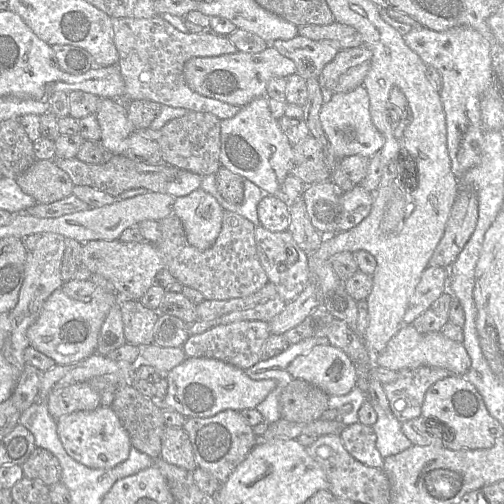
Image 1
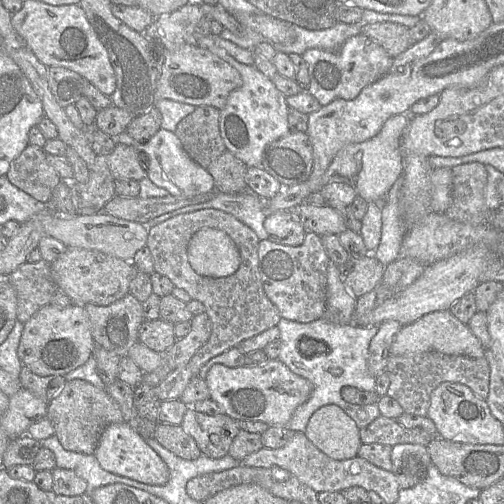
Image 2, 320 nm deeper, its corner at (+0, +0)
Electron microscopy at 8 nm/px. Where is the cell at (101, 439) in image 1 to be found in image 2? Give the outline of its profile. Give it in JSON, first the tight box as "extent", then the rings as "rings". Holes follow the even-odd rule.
{"extent":[93,422,169,485],"rings":[[[126,422],[108,425],[102,432],[93,453],[100,466],[113,474],[149,485],[164,485],[169,481],[169,468],[162,458]]]}

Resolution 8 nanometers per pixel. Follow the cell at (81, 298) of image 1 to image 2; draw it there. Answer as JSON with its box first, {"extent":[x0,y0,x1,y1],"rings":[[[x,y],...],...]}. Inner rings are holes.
{"extent":[17,304,95,376],"rings":[[[47,304],[24,323],[17,354],[22,365],[39,376],[64,376],[83,365],[95,347],[89,315],[83,306]]]}

